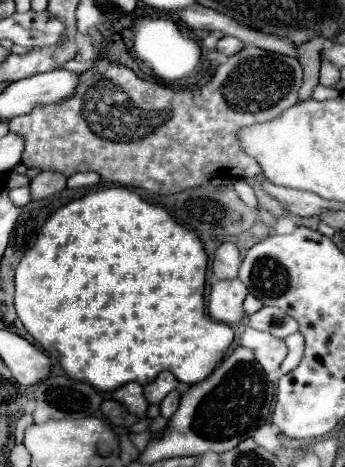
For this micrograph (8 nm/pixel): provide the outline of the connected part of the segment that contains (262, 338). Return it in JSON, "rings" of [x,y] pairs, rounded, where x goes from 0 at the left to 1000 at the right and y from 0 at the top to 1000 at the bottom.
{"rings":[[[713,700],[696,730],[713,747],[730,747],[742,773],[759,782],[771,799],[794,799],[812,790],[823,764],[829,764],[829,734],[817,726],[800,726],[765,709],[742,709],[730,700]]]}

